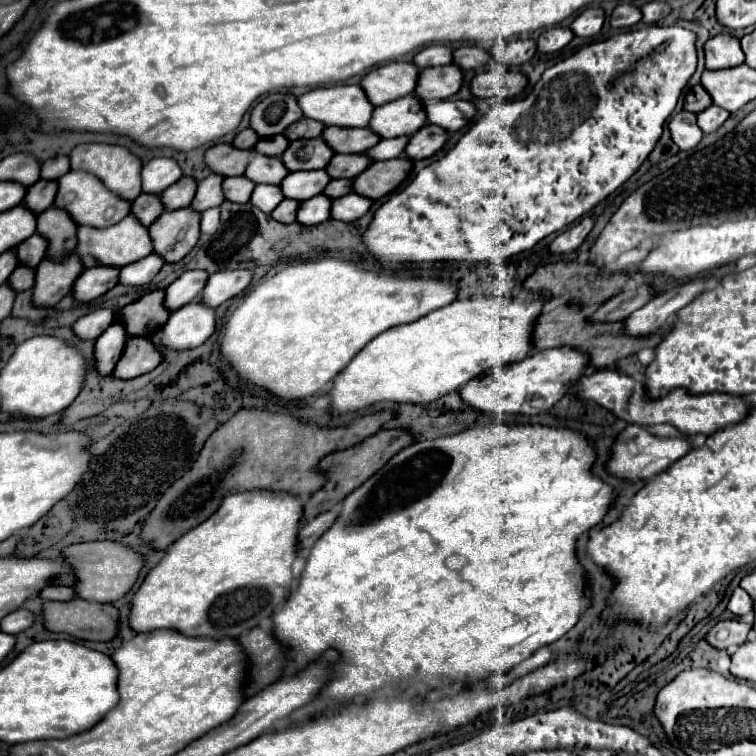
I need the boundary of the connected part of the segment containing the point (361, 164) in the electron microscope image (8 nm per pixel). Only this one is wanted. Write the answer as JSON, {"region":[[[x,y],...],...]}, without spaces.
{"region":[[[335,153],[333,159],[329,161],[329,165],[325,167],[327,173],[333,179],[355,179],[359,173],[363,173],[367,167],[371,165],[371,157],[367,157],[365,153],[353,153],[353,155],[343,155],[343,153]]]}

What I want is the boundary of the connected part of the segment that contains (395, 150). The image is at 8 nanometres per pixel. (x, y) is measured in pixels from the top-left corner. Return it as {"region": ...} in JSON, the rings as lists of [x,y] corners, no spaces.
{"region":[[[397,137],[397,139],[381,139],[373,149],[369,149],[367,153],[377,161],[377,159],[395,159],[401,153],[405,153],[409,137]]]}

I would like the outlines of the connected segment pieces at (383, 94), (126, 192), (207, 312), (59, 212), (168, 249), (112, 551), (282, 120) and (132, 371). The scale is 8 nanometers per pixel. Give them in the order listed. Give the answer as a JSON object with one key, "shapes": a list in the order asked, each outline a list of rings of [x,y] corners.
{"shapes":[[[[387,63],[369,71],[361,81],[361,87],[365,89],[369,101],[373,101],[373,105],[379,107],[397,97],[413,93],[417,87],[417,75],[419,69],[415,63]]],[[[83,143],[83,145],[77,145],[71,151],[69,157],[71,157],[71,169],[85,169],[85,171],[101,177],[101,181],[105,183],[105,187],[113,189],[113,193],[117,193],[121,199],[133,201],[141,193],[141,169],[143,169],[141,159],[137,155],[133,155],[123,145]]],[[[197,299],[173,311],[161,331],[163,345],[171,349],[195,349],[215,333],[215,309]]],[[[49,207],[37,215],[37,233],[49,239],[49,257],[69,255],[77,245],[77,223],[65,209]]],[[[191,207],[165,211],[149,227],[155,253],[159,253],[167,263],[183,259],[199,239],[199,221],[201,213]]],[[[95,541],[95,543],[71,545],[63,551],[63,557],[75,569],[77,597],[87,601],[97,601],[97,603],[113,603],[123,595],[127,595],[145,565],[145,557],[139,551],[135,551],[129,545],[121,545],[117,541]]],[[[269,93],[251,111],[251,127],[259,137],[273,137],[283,133],[291,123],[299,121],[303,111],[293,93]]],[[[129,337],[113,373],[121,379],[133,379],[141,373],[153,371],[161,361],[163,353],[153,345],[149,337]]]]}

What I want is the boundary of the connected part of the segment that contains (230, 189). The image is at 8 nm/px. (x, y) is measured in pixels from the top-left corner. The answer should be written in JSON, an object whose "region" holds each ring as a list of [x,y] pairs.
{"region":[[[241,175],[241,177],[227,177],[223,189],[225,189],[225,199],[237,201],[237,203],[245,203],[245,201],[251,199],[255,183],[249,181],[245,175]]]}

